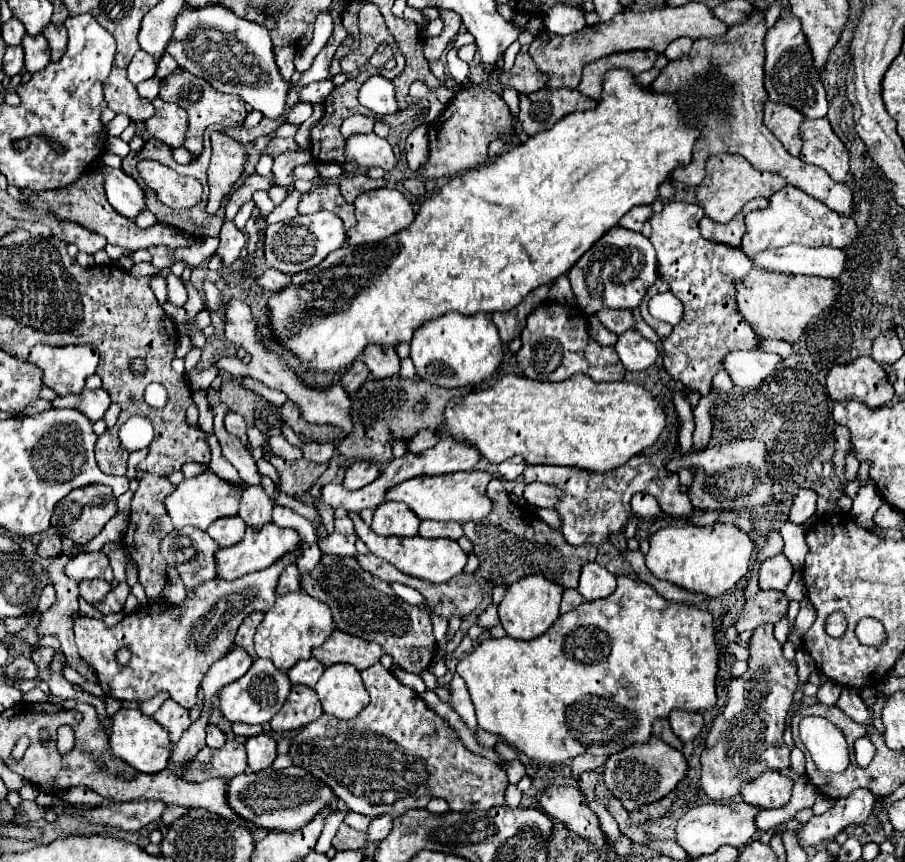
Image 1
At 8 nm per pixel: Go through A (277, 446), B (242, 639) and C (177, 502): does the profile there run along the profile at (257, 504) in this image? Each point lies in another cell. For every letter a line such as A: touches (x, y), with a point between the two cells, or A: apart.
A: apart
B: apart
C: touches (240, 500)

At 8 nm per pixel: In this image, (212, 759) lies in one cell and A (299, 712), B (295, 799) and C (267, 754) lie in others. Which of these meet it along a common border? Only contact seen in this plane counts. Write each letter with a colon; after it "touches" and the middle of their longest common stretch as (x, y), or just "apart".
A: apart
B: touches (238, 774)
C: touches (245, 754)

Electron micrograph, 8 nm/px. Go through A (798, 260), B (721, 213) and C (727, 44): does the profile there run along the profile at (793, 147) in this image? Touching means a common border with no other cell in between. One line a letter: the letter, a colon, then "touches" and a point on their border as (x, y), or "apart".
A: apart
B: apart
C: touches (773, 134)

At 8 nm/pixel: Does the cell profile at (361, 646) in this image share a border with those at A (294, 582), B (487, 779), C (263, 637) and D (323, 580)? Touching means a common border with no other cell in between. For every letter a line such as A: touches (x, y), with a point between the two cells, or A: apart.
A: apart
B: touches (369, 666)
C: touches (322, 644)
D: touches (362, 638)

